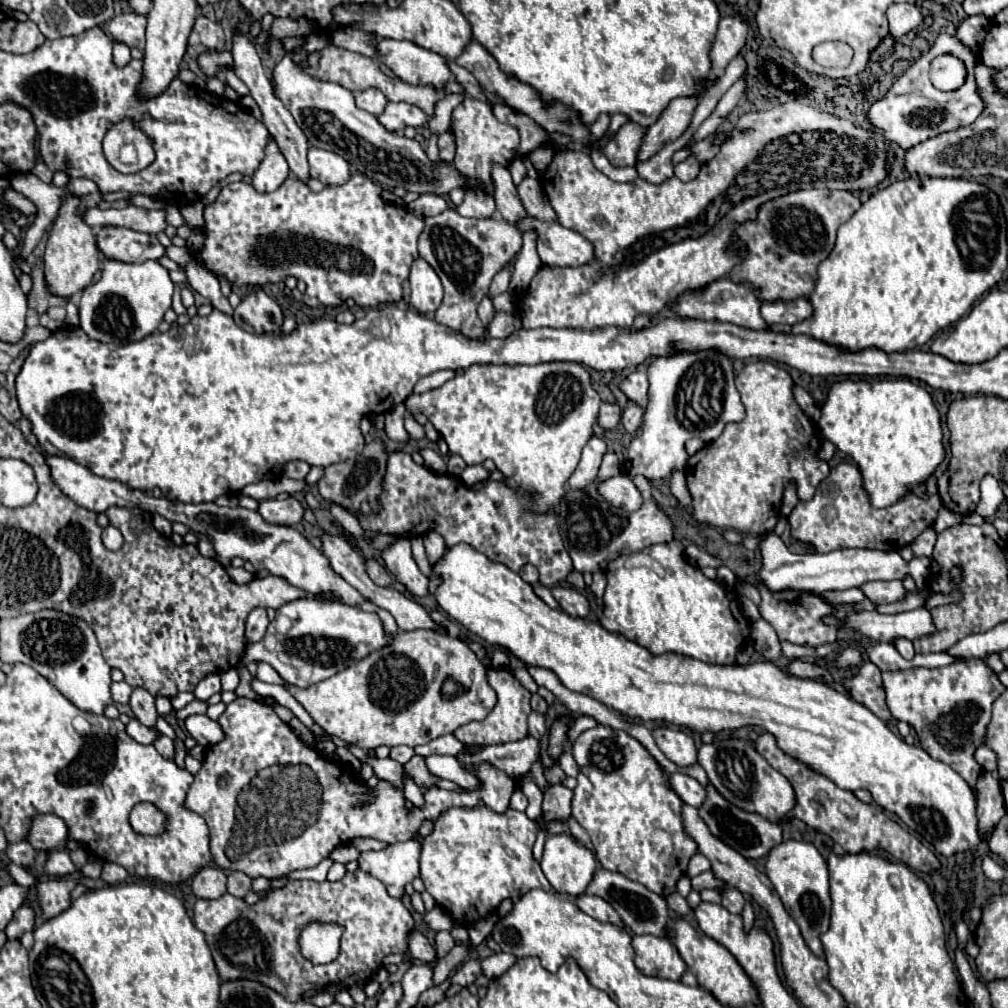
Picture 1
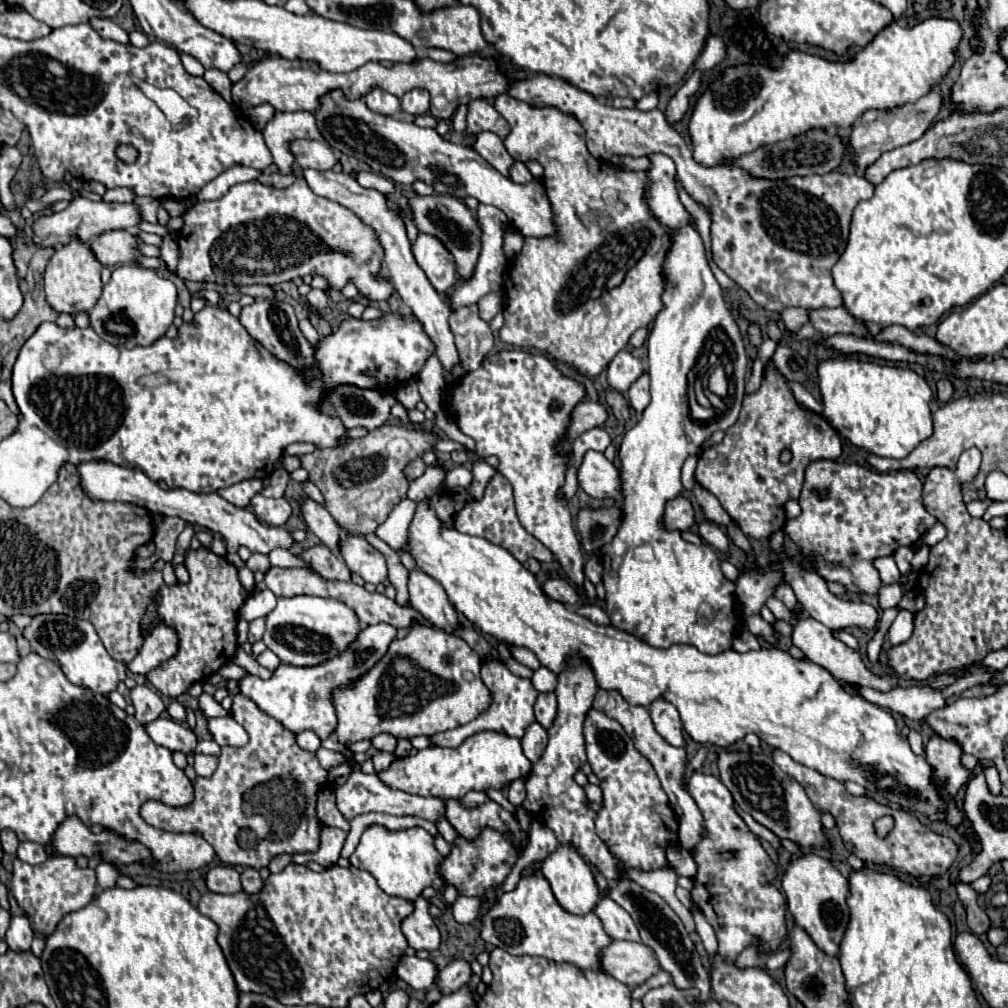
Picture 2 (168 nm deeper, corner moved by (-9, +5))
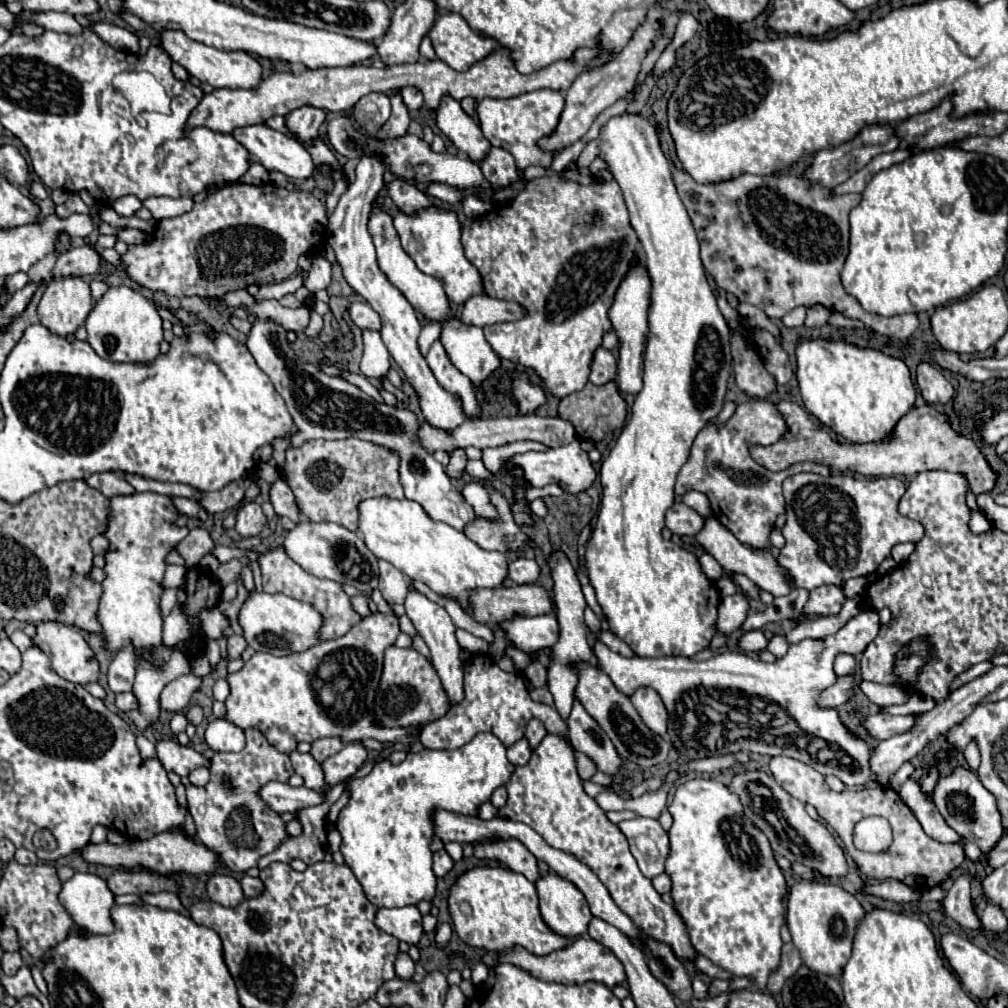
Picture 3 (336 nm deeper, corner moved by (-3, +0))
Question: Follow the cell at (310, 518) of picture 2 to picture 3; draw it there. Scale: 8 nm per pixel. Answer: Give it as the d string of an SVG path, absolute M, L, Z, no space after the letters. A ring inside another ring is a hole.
M279 479L273 483L271 487L271 503L275 507L275 513L279 517L289 517L293 523L301 523L301 511L297 507L297 501L295 501L295 495L293 491L289 489L289 485Z

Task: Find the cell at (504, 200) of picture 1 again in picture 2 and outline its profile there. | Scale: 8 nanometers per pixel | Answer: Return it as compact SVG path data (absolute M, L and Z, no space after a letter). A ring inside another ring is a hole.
M479 132L475 136L475 142L471 146L477 154L481 154L495 170L509 176L509 166L513 164L513 158L505 150L503 140L493 132Z

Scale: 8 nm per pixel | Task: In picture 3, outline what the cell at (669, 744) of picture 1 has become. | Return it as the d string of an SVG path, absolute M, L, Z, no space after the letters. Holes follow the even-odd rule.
M645 687L635 691L635 695L631 695L631 703L635 705L635 709L639 711L643 723L657 735L665 735L667 733L667 709L661 701L661 697L657 695L657 691Z

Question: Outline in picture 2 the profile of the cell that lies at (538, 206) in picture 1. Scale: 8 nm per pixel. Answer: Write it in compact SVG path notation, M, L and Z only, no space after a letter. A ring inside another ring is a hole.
M513 162L513 166L509 168L509 178L517 184L525 184L525 182L531 182L533 176L529 174L529 168L525 166L525 162Z

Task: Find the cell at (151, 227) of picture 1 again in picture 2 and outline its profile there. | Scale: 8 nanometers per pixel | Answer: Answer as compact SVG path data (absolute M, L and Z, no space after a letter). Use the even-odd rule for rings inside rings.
M73 198L71 204L61 210L61 212L53 212L47 216L39 216L33 222L33 234L35 238L39 238L41 248L53 248L57 244L69 244L71 238L77 238L79 242L89 244L91 238L95 238L97 234L109 232L109 230L135 230L137 224L141 222L139 210L133 204L109 204L109 202L91 202L87 198Z

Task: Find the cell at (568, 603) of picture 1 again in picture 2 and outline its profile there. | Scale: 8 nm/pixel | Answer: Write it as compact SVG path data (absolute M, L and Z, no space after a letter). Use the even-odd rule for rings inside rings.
M557 578L557 580L547 580L547 582L541 586L541 590L545 592L545 596L549 596L549 598L561 602L561 604L575 606L577 600L579 600L579 594L577 594L577 590L573 588L573 584L569 584L567 580L561 580L561 578Z

